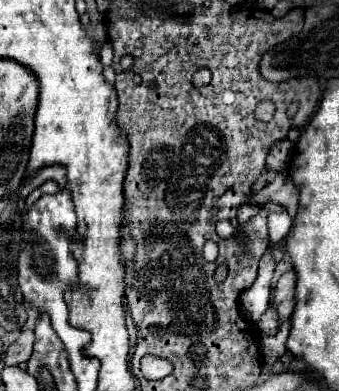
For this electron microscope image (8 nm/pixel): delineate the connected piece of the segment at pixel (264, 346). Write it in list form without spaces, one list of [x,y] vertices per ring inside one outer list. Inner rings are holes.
[[[288,319],[280,325],[278,332],[274,336],[262,335],[260,347],[262,350],[263,364],[272,367],[273,364],[286,353],[285,343],[287,341],[291,321]]]

